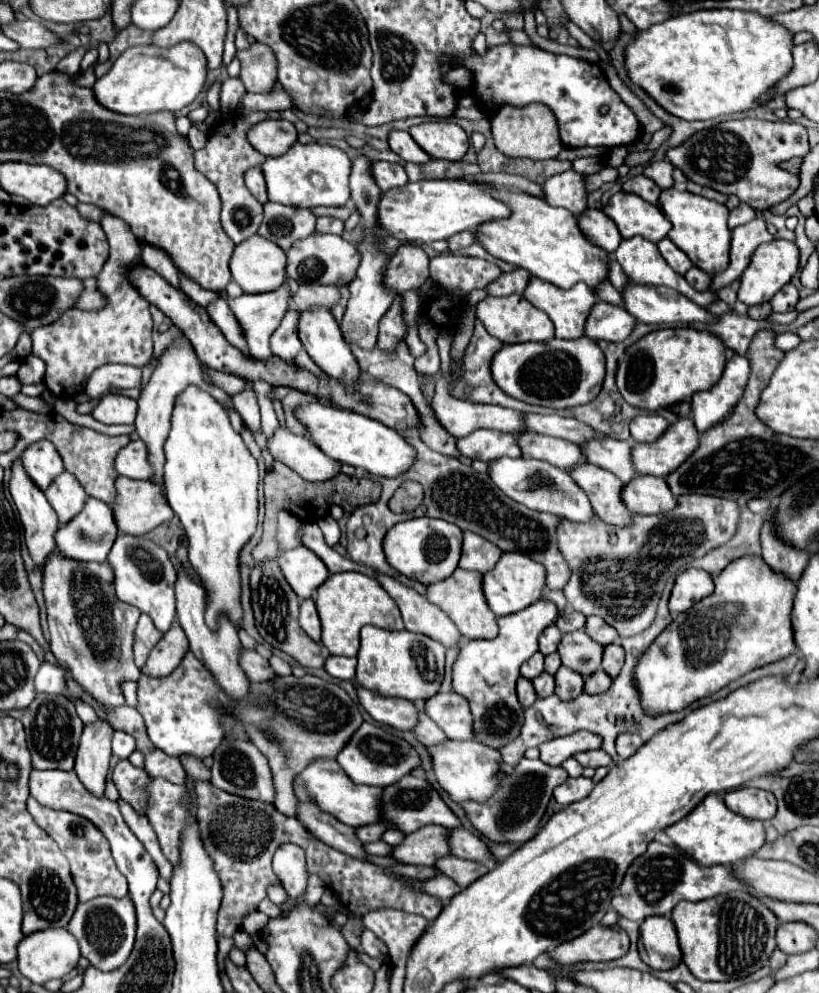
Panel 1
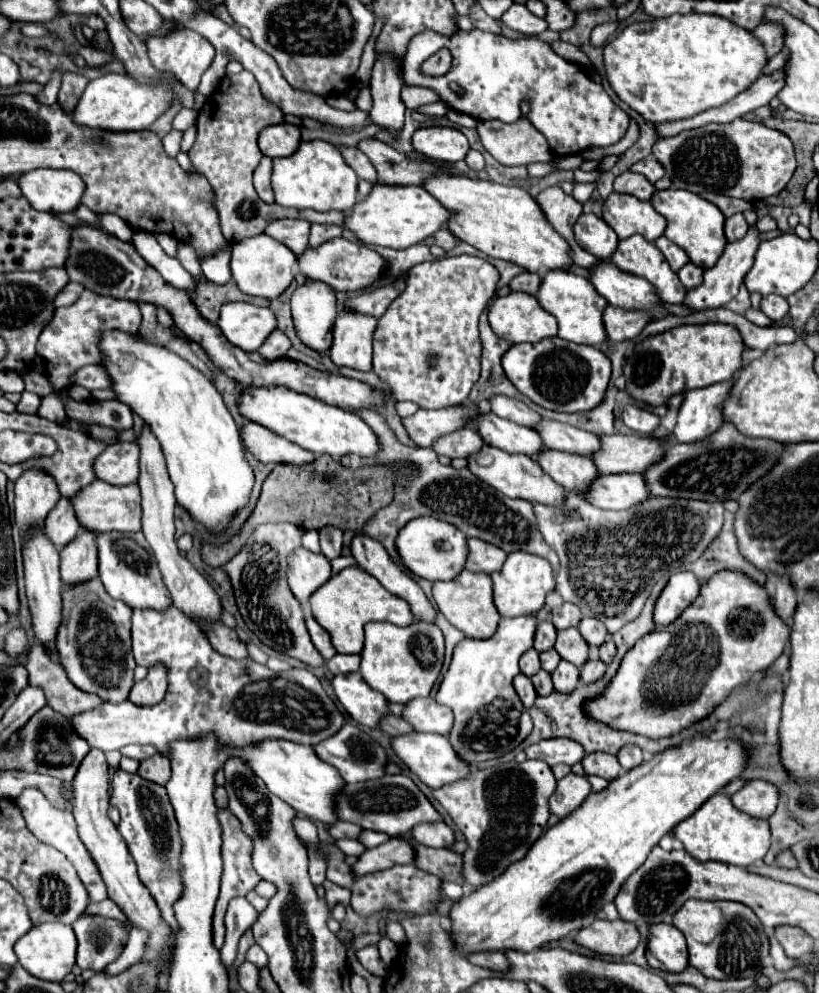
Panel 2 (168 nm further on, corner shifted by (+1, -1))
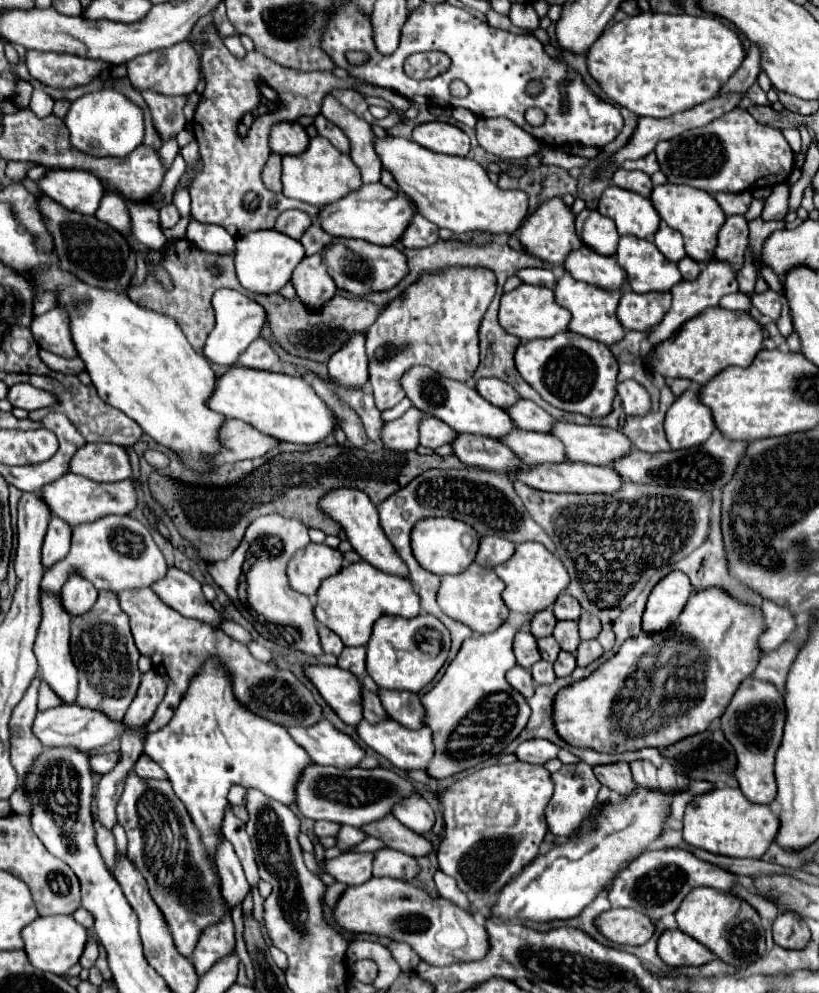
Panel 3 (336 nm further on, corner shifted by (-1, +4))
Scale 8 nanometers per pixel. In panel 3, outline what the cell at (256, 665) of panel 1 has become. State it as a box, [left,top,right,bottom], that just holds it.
[151,568,223,628]

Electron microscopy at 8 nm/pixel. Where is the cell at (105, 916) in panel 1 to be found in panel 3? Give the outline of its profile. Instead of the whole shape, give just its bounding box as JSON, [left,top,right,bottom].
[79,934,99,968]

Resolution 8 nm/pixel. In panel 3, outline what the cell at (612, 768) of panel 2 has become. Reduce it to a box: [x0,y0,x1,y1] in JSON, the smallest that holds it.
[593,762,637,796]

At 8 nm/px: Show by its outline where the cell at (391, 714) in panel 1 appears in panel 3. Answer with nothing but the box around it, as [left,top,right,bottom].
[305,666,363,726]

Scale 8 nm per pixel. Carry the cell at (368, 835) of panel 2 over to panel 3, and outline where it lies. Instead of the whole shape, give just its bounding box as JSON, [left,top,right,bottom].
[337,826,367,850]

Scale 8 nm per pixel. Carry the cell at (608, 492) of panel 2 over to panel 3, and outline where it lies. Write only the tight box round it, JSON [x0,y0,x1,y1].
[517,462,623,494]

